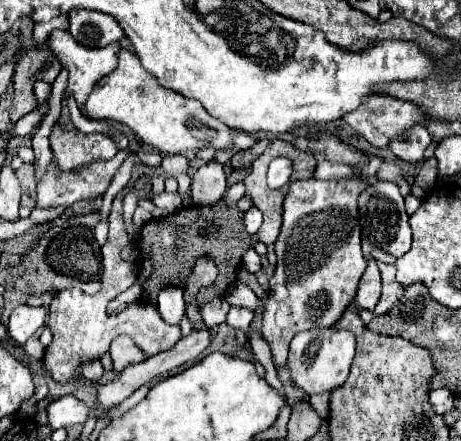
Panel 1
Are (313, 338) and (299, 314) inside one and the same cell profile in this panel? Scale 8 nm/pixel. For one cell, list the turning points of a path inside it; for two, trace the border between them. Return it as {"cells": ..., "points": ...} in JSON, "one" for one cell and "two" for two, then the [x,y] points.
{"cells":"two","points":[[287,365],[290,343],[293,342],[293,338],[298,333],[307,331],[308,329],[312,329],[312,327],[317,326],[334,326]]}

